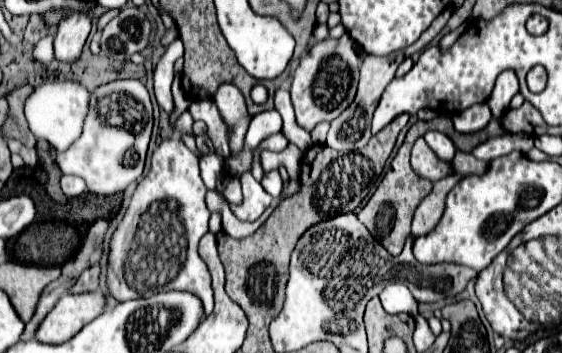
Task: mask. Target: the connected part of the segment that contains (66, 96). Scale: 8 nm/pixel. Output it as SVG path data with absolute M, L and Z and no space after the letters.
M51 81L33 87L33 93L25 99L23 113L31 133L37 139L45 139L57 151L65 151L81 135L83 119L87 113L87 101L89 93L83 85L75 81Z

